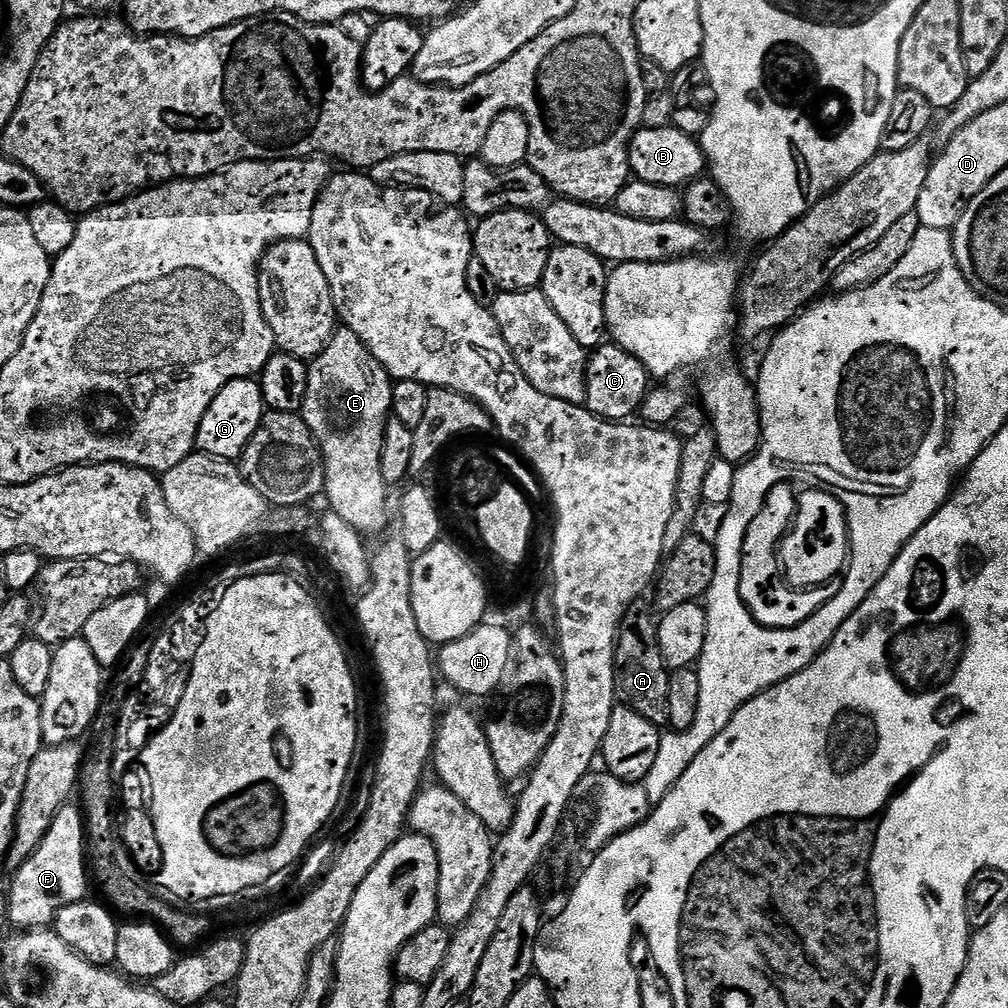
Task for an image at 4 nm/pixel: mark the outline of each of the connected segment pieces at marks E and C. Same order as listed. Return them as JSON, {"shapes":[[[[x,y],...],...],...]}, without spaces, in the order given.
{"shapes":[[[[343,326],[337,327],[332,333],[330,342],[322,350],[322,354],[318,354],[315,360],[308,364],[308,381],[306,382],[306,402],[299,410],[299,415],[303,416],[308,429],[312,431],[312,437],[316,440],[316,445],[320,448],[320,454],[324,458],[324,492],[328,496],[327,507],[331,511],[336,512],[339,518],[342,518],[355,528],[360,534],[366,532],[380,532],[388,524],[388,492],[390,485],[382,478],[382,442],[384,441],[384,427],[388,425],[390,413],[392,411],[392,385],[394,381],[388,375],[386,369],[380,365],[378,358],[374,358],[370,354],[370,350],[366,350],[366,346],[360,339],[355,336],[350,329]]],[[[611,342],[601,343],[600,347],[591,349],[584,370],[586,394],[584,404],[588,411],[603,420],[624,422],[635,417],[644,403],[644,397],[650,391],[650,377],[642,362],[626,350]]]]}

